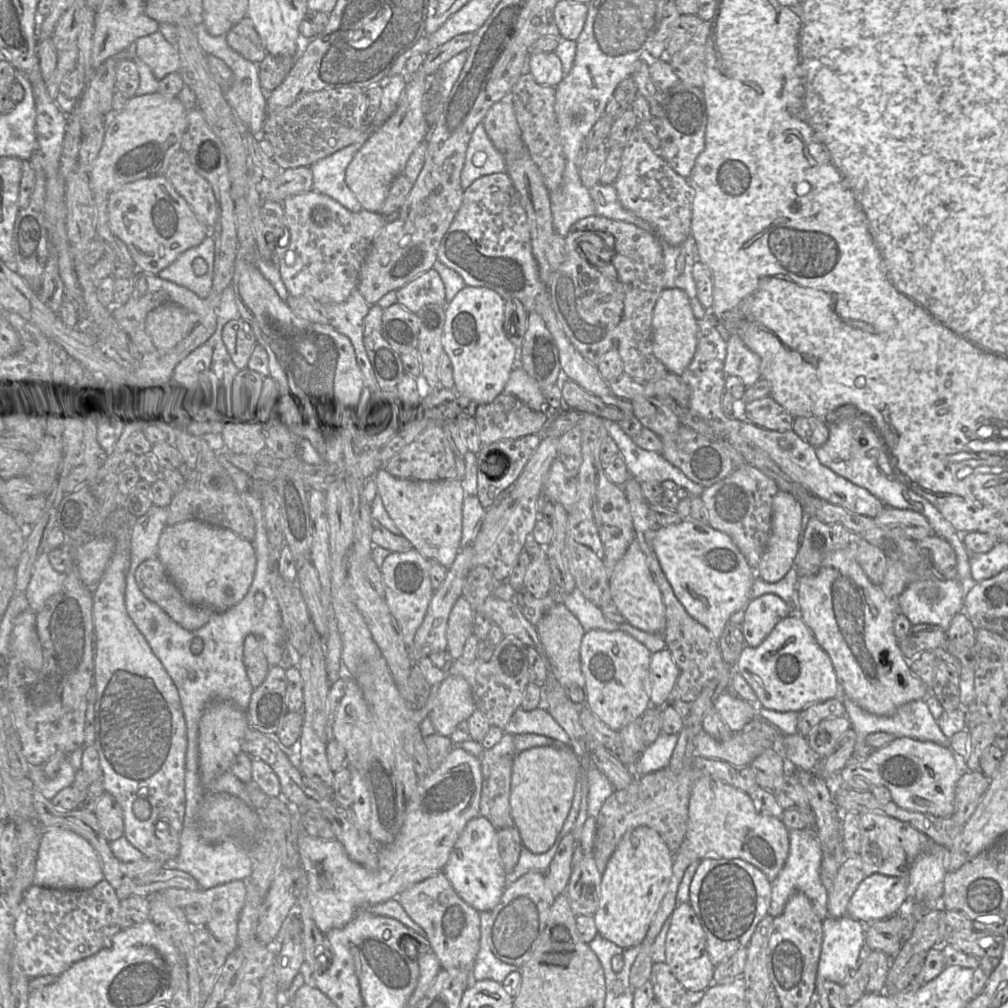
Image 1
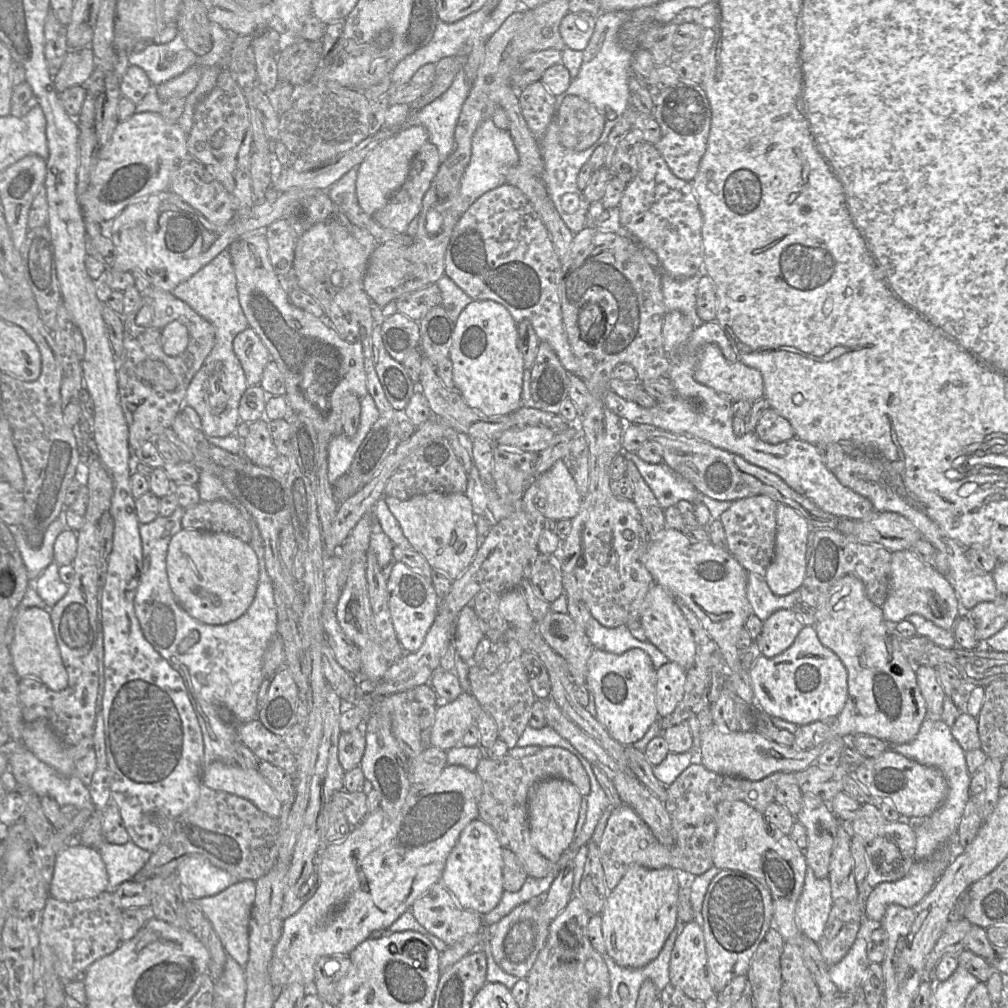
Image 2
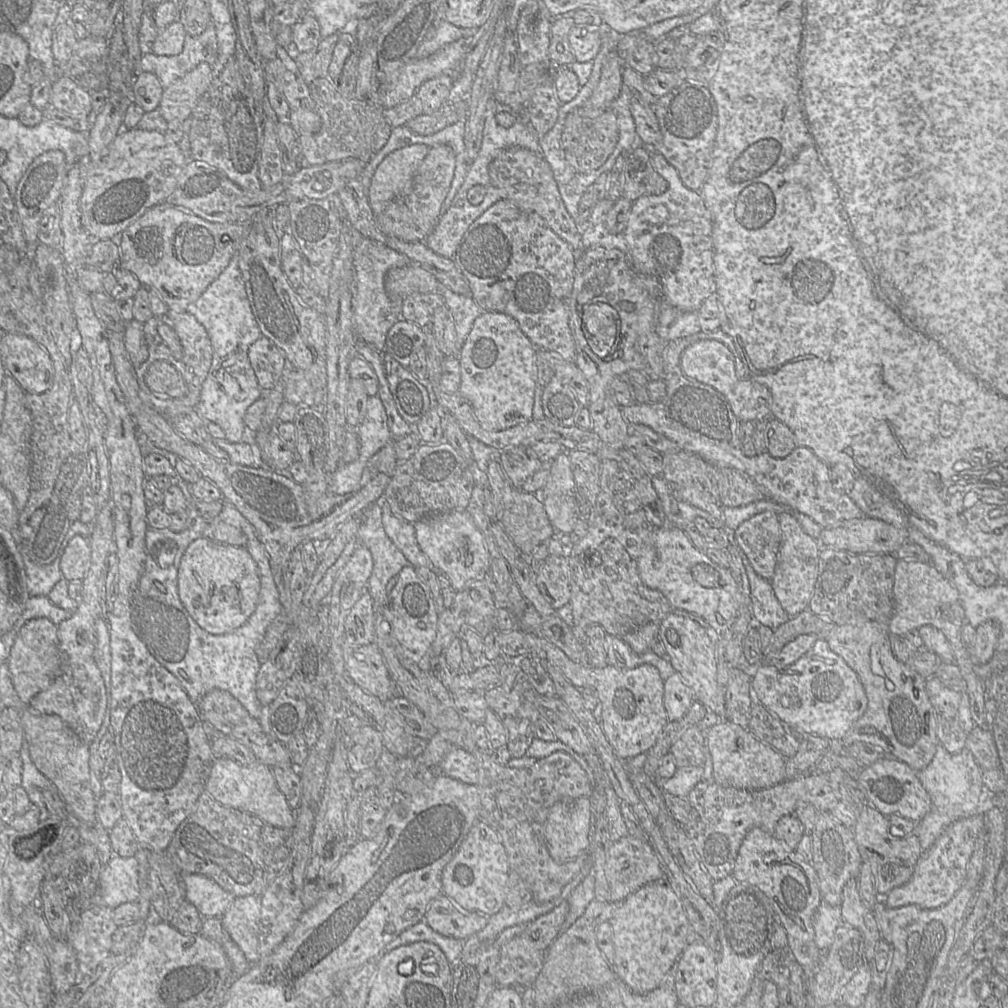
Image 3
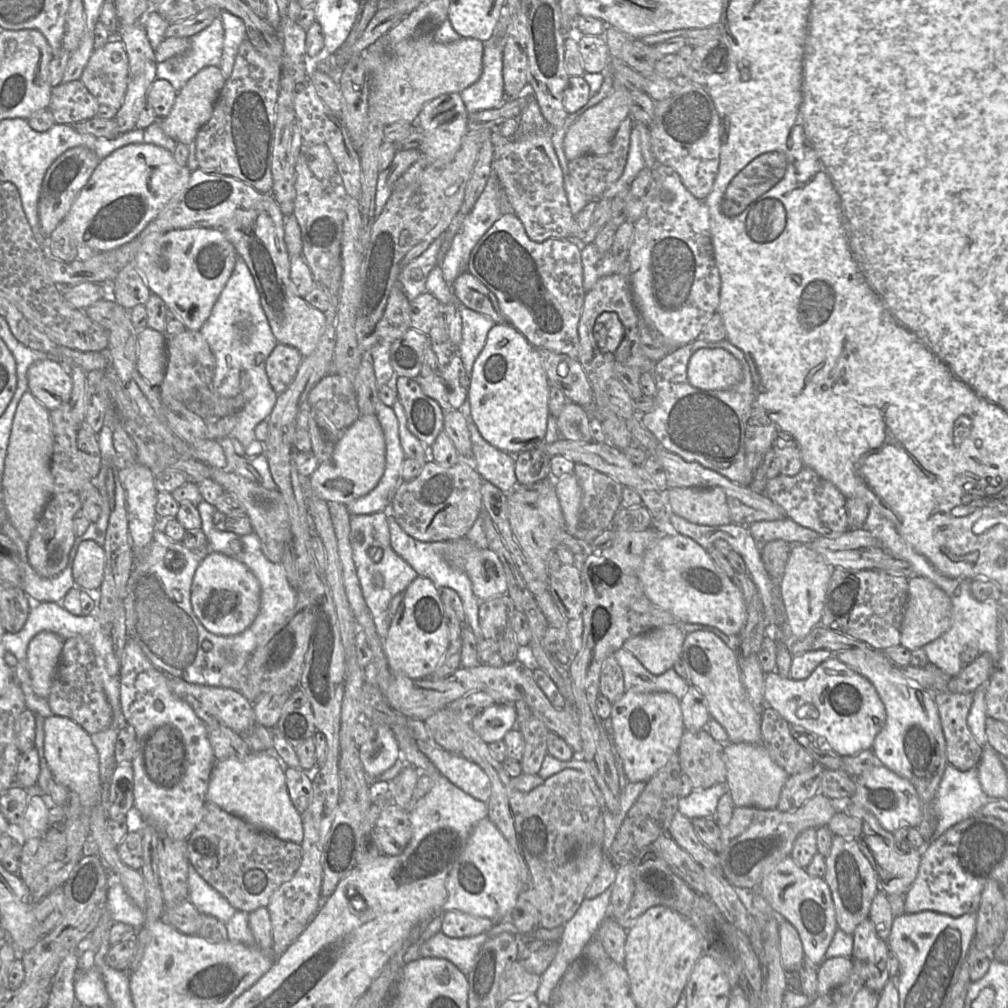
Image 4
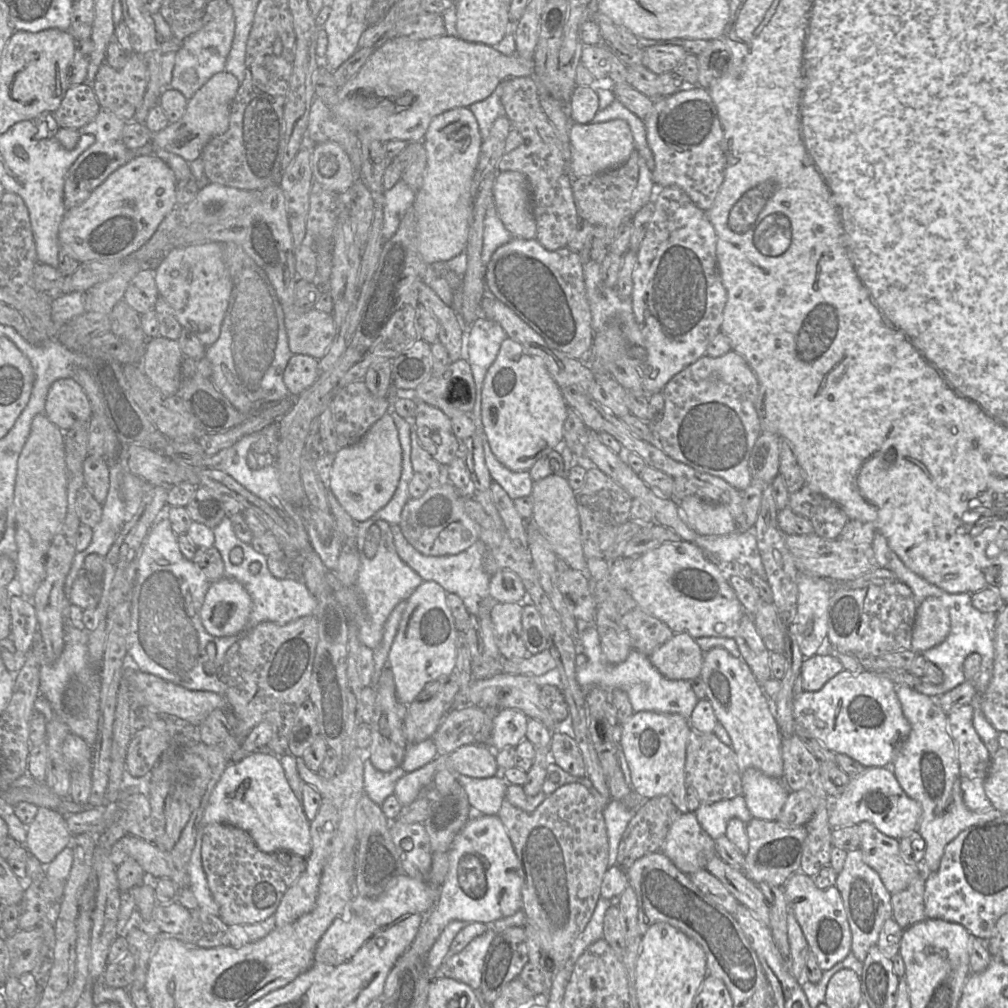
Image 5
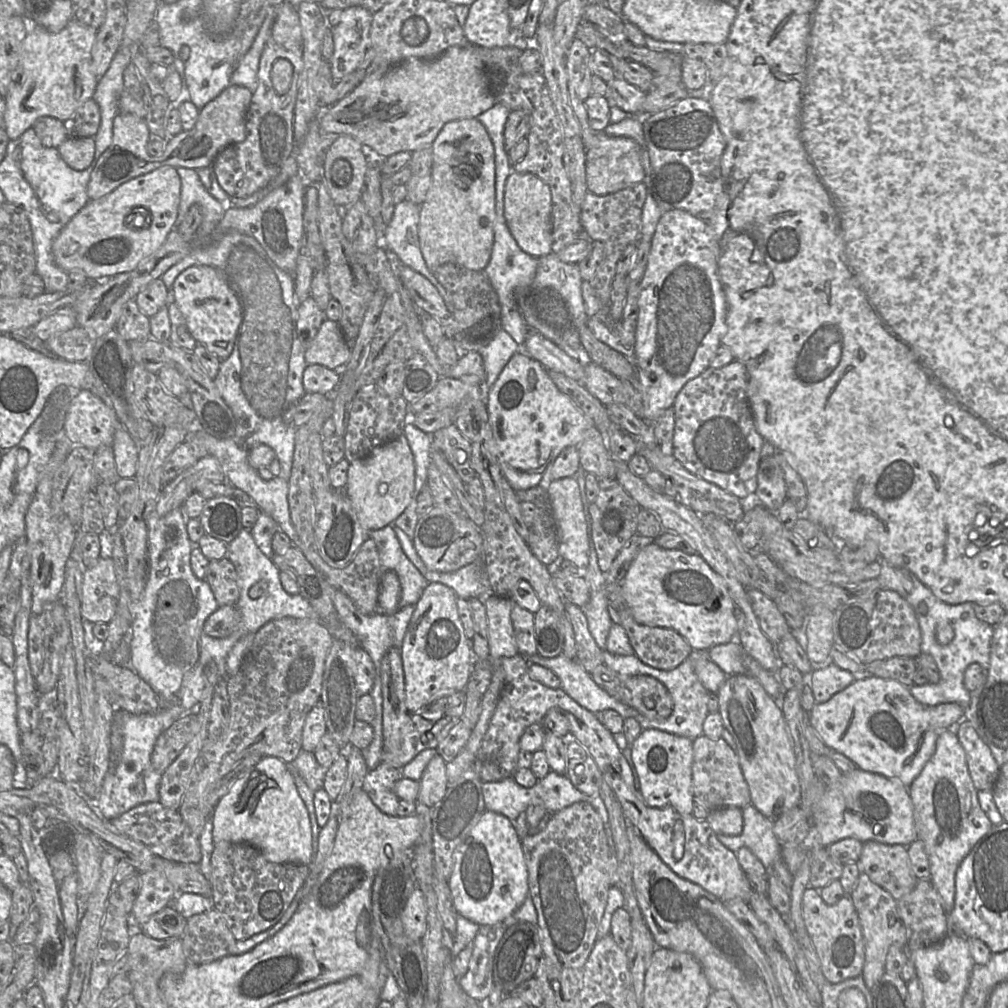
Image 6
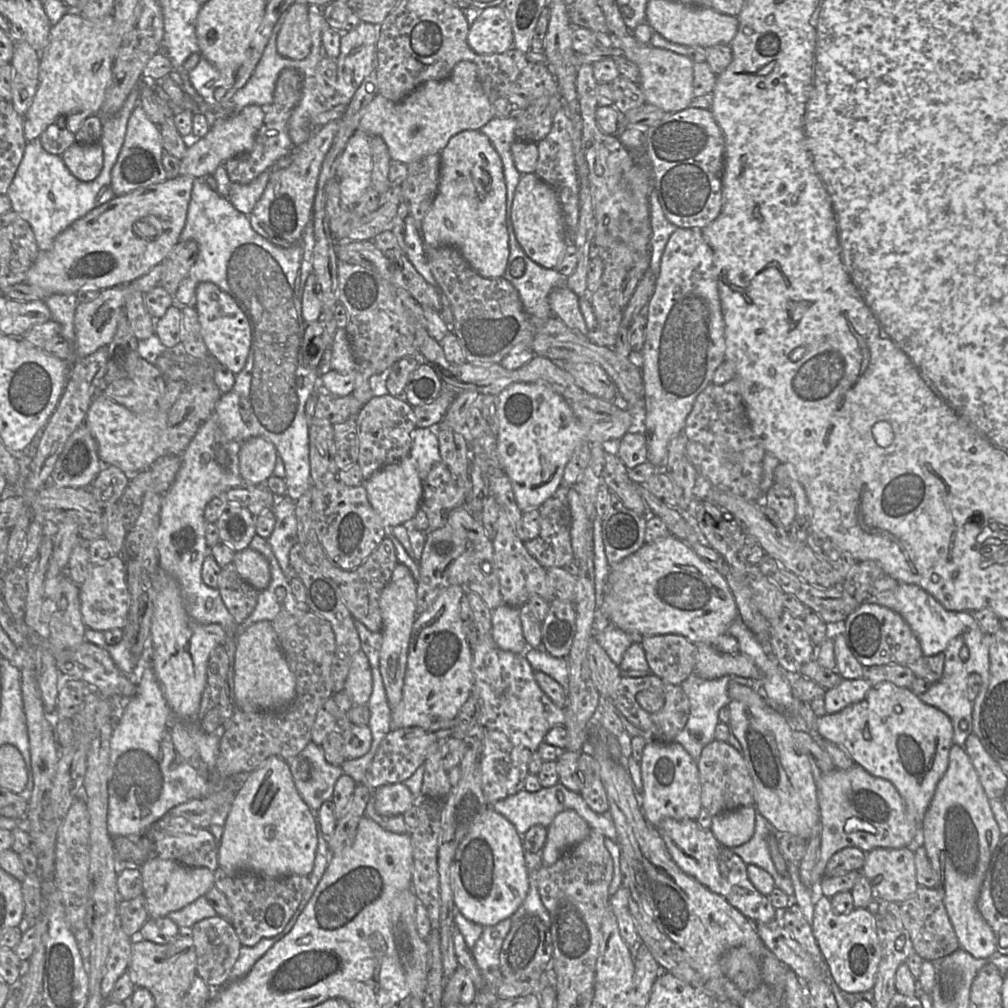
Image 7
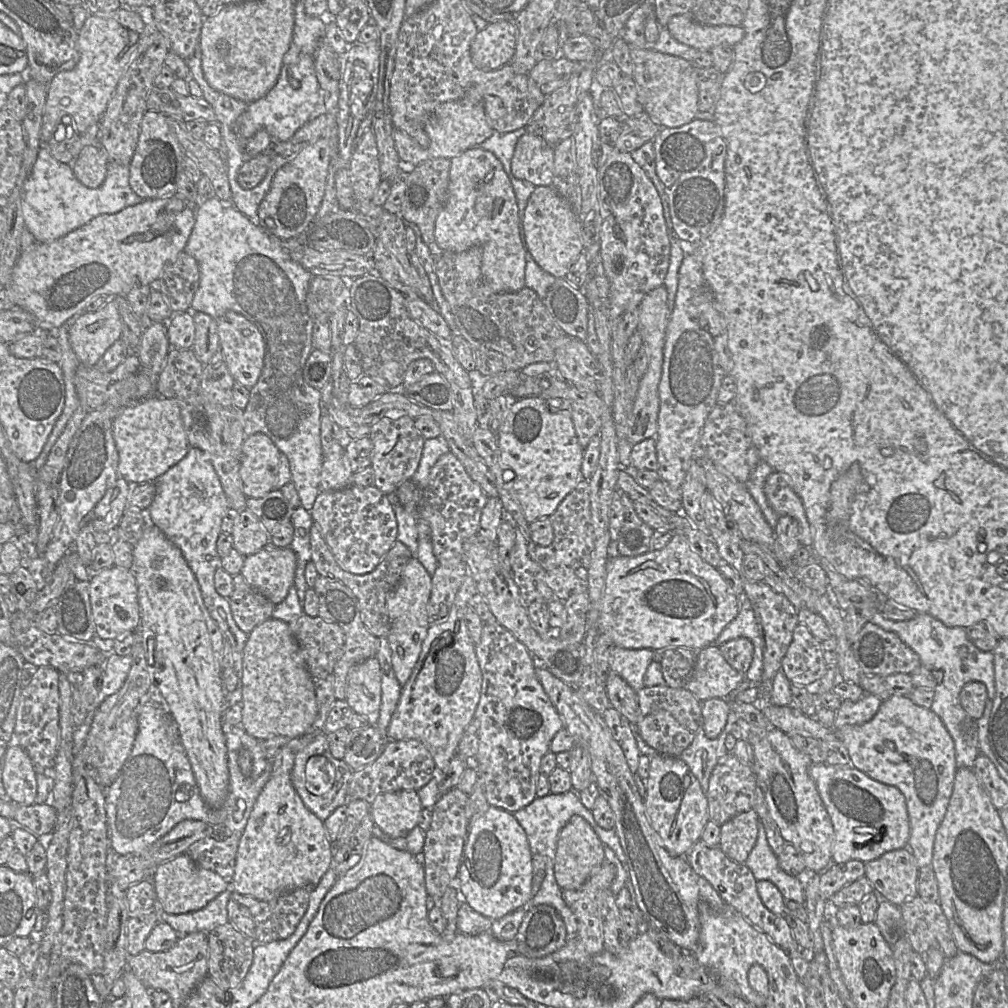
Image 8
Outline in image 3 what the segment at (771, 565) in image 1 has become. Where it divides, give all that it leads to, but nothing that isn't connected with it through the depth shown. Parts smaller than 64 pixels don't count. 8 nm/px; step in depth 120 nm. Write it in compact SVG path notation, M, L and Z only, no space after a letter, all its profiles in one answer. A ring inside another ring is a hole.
M788 512L777 514L782 532L778 561L771 584L777 599L790 617L808 610L818 576L821 545L809 536L798 520Z

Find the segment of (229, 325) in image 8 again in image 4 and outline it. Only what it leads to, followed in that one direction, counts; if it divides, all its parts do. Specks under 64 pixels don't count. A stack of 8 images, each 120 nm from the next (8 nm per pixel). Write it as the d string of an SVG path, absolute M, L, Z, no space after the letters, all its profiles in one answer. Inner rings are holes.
M193 227L148 235L136 252L133 266L143 275L150 291L163 300L166 307L186 329L200 331L229 280L236 260L237 252L223 230Z

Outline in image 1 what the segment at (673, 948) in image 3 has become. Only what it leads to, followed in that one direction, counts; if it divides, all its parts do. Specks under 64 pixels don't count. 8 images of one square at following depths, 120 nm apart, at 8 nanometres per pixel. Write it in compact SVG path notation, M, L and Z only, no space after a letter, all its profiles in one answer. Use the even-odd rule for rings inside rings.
M647 826L626 833L602 873L595 925L603 938L626 949L644 940L667 892L673 870L673 854L661 836Z

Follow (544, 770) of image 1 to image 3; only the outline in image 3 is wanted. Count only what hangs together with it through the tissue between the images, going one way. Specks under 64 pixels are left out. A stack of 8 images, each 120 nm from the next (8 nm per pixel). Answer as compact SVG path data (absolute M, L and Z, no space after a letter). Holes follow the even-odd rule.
M587 797L562 800L550 808L545 839L555 862L563 864L587 852L592 845L590 830L593 817Z

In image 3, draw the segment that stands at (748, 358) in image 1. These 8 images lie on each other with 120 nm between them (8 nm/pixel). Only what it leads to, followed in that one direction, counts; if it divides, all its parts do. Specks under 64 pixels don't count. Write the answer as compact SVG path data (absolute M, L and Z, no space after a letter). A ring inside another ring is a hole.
M704 339L691 343L681 355L681 368L686 377L711 386L723 394L740 421L758 421L771 415L772 396L769 389L751 377L739 378L734 355L723 342Z

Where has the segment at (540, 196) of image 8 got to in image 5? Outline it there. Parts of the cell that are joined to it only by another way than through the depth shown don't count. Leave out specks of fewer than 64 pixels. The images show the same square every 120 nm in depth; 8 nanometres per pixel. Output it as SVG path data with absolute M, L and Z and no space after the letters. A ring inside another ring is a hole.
M516 171L498 172L493 184L493 201L500 220L513 237L536 239L530 189L523 174Z

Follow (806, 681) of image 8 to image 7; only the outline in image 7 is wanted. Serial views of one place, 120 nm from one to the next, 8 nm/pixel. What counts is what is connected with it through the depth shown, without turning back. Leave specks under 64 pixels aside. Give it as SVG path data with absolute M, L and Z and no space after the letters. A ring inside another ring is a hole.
M784 610L778 624L770 627L772 657L790 676L800 674L801 667L814 659L815 645L805 629L803 620Z

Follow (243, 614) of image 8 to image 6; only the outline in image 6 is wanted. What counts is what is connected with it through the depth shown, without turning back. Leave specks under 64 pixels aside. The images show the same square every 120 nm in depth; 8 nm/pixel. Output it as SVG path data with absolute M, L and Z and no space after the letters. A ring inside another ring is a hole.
M227 557L209 561L205 580L219 606L236 606L240 598L240 589L236 569Z

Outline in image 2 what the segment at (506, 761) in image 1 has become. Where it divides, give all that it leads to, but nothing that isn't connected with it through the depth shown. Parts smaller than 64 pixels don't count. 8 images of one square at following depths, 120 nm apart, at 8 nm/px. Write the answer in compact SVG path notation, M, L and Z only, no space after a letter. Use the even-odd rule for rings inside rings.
M543 748L533 755L513 758L504 755L497 759L484 756L478 763L476 773L481 779L482 792L479 800L479 818L489 824L498 837L502 847L511 850L526 870L527 877L541 879L549 875L556 876L562 865L571 859L570 849L557 862L543 857L530 840L527 798L528 792L536 783L560 778L571 782L584 797L590 792L589 777L581 762L564 748Z

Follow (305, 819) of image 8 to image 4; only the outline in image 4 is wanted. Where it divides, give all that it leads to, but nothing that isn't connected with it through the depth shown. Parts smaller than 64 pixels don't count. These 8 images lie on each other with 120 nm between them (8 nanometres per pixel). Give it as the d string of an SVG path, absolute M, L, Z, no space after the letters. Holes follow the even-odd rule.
M271 751L250 752L242 758L217 761L209 780L206 800L281 840L298 845L303 841L301 814L289 796L284 769Z

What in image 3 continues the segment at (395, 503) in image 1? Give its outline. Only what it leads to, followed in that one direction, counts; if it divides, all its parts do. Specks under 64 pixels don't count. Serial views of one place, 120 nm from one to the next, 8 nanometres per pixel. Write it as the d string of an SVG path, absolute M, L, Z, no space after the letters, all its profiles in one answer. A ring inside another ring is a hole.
M466 510L429 516L413 525L420 549L434 567L447 576L456 591L464 590L471 583L485 578L491 570L491 557L483 534Z

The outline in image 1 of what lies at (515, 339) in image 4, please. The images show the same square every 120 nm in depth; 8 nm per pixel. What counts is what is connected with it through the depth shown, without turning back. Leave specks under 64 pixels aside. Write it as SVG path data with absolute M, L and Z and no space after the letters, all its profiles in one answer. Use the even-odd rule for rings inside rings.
M467 285L445 305L442 346L452 364L454 388L473 405L489 404L503 393L516 366L517 350L503 327L504 305L495 291Z

